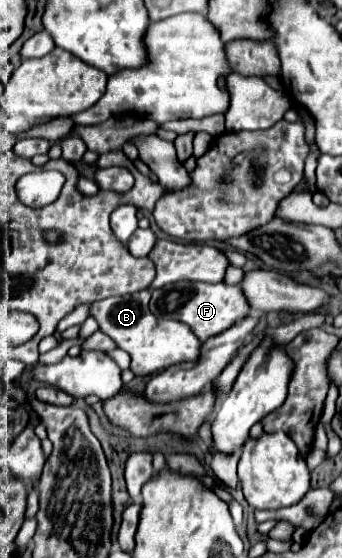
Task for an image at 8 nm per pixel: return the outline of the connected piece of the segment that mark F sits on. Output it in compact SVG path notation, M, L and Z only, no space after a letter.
M177 282L159 290L153 290L151 294L151 312L159 318L171 318L187 324L201 342L207 338L227 330L237 320L245 318L251 308L247 306L247 300L239 286L227 286L227 284L205 284L205 282Z

